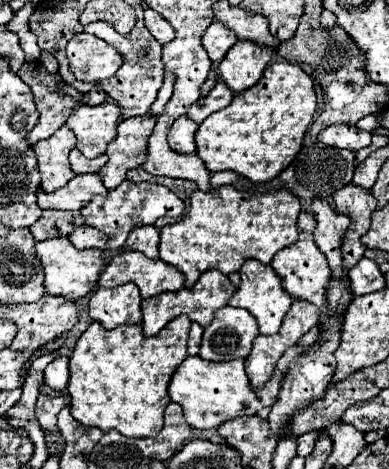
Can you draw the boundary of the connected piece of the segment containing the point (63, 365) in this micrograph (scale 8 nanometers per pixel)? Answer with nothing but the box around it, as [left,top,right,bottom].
[45,356,69,392]

